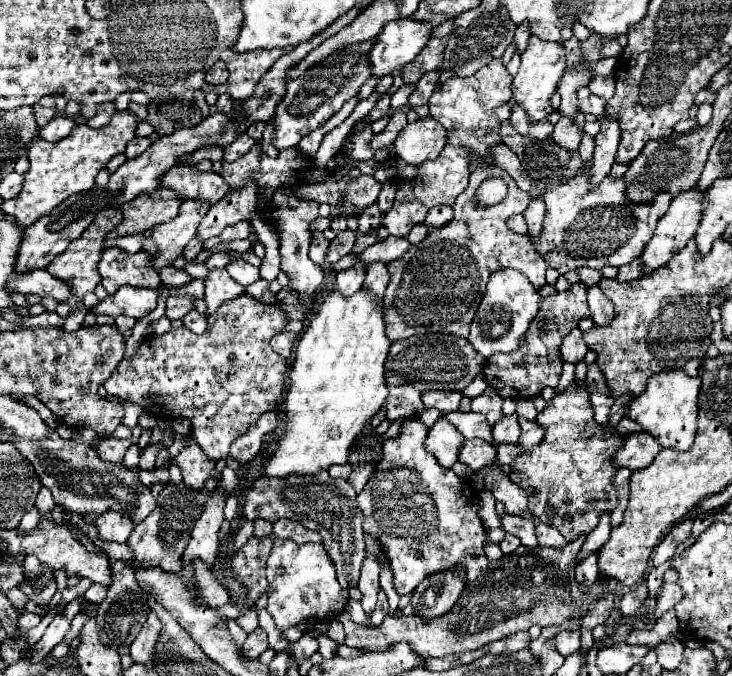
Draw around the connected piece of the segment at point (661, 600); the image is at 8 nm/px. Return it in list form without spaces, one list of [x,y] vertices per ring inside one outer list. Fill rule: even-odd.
[[[663,583],[661,593],[657,595],[657,605],[655,605],[653,617],[659,619],[663,613],[667,613],[671,607],[675,607],[681,601],[681,597],[683,597],[683,593],[677,583]]]

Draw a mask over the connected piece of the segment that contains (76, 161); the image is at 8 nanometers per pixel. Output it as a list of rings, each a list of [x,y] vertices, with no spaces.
[[[117,111],[109,125],[91,129],[89,125],[77,125],[73,133],[57,143],[43,141],[37,137],[29,147],[29,171],[25,173],[23,189],[17,197],[3,201],[1,209],[7,215],[13,215],[21,227],[35,223],[39,217],[47,215],[61,201],[73,193],[89,191],[95,185],[95,177],[101,167],[105,167],[117,153],[123,153],[127,143],[135,137],[137,119],[129,111]]]

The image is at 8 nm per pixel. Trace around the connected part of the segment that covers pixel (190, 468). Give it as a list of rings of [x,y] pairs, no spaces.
[[[187,437],[187,445],[179,451],[175,463],[181,469],[183,483],[191,491],[201,491],[205,481],[215,475],[215,461],[203,453],[203,449],[197,445],[197,441],[193,441],[193,437]]]

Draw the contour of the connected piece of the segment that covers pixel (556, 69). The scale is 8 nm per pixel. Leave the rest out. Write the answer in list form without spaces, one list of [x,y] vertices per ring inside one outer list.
[[[539,37],[529,39],[527,49],[521,53],[521,67],[511,83],[511,93],[513,93],[513,99],[517,101],[517,105],[521,105],[525,109],[525,113],[529,115],[529,119],[533,123],[543,121],[543,119],[547,119],[549,113],[553,113],[551,95],[555,93],[555,89],[565,73],[565,67],[567,67],[565,65],[565,49],[561,43],[543,41]]]

